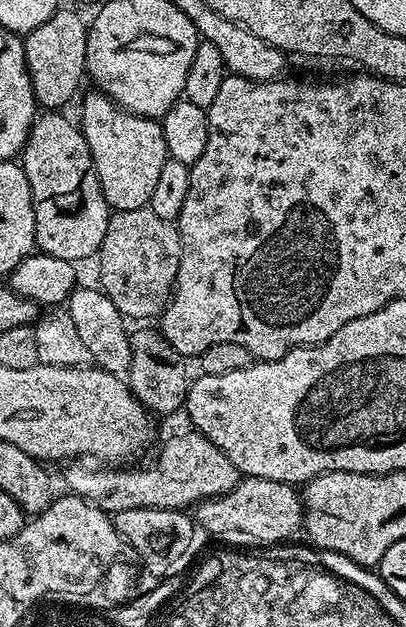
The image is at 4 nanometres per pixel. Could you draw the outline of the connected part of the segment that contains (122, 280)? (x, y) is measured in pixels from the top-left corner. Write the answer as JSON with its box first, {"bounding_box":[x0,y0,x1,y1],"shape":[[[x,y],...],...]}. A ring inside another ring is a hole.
{"bounding_box":[98,206,180,320],"shape":[[[150,206],[115,211],[99,246],[98,282],[109,301],[128,320],[151,319],[154,315],[156,318],[171,302],[180,257],[179,229],[172,220],[157,217]]]}

